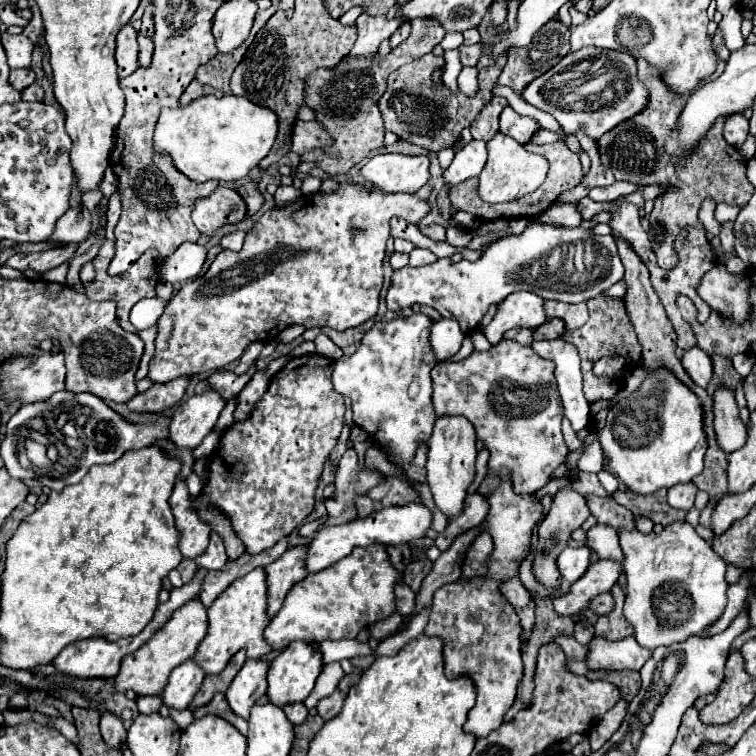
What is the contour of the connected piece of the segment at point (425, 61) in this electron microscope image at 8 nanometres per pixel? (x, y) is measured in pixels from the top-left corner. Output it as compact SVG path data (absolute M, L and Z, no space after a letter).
M426 54L410 64L404 64L402 68L394 70L394 74L388 76L388 88L380 98L380 112L384 118L384 128L394 132L400 140L418 144L430 152L438 152L442 148L448 148L462 132L462 128L470 126L476 114L488 104L492 98L492 86L496 84L500 76L500 68L494 64L488 68L482 68L478 74L480 90L476 98L468 98L462 92L450 92L446 86L436 88L430 80L430 74L436 66L442 66L444 60L434 54Z

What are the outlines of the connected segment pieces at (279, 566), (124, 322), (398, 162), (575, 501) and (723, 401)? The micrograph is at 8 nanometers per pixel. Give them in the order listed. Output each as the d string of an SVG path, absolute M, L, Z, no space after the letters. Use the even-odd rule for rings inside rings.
M308 544L306 546L294 546L286 550L276 562L266 566L268 576L268 612L274 616L288 594L288 590L304 580L308 576L306 572L306 556L308 556Z
M114 194L114 196L110 198L110 202L108 202L106 238L104 238L104 242L102 242L102 246L100 246L98 256L92 260L94 270L96 270L96 278L94 278L94 282L86 282L84 288L86 288L86 294L88 294L90 300L114 300L114 302L118 304L118 320L120 320L120 326L122 326L124 330L136 332L136 328L134 328L134 326L130 324L130 320L128 320L128 314L130 314L132 306L134 306L138 300L142 300L142 298L152 298L152 296L154 296L154 286L156 286L156 282L158 282L158 276L156 276L156 260L160 260L160 254L158 254L154 248L147 250L134 262L132 270L128 270L128 272L124 272L122 276L116 276L116 278L108 276L106 270L108 270L108 264L110 264L112 254L114 254L114 226L116 226L116 222L118 222L118 218L120 218L120 196Z
M380 154L374 156L360 174L376 188L396 194L414 194L428 182L428 158L404 156L404 154Z
M562 490L558 492L558 496L552 502L552 508L548 512L548 516L544 518L544 522L540 524L540 540L538 540L538 552L536 552L536 560L532 566L534 576L540 580L540 584L544 586L558 586L560 584L560 576L558 576L558 568L556 568L556 556L564 550L566 542L570 540L570 532L580 528L584 524L584 520L590 516L590 508L584 500L584 496L580 496L574 490Z
M718 390L718 394L714 394L714 430L718 446L726 454L742 448L748 438L746 426L738 416L738 406L730 390Z

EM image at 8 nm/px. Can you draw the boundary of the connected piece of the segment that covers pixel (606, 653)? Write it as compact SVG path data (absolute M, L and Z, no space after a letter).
M628 636L620 642L608 642L602 638L590 640L590 652L588 652L588 666L592 670L600 668L614 668L614 670L640 670L640 666L646 662L652 651L642 648L634 636Z

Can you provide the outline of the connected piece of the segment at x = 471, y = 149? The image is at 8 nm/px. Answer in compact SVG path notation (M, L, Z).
M472 140L468 142L452 160L452 164L442 172L444 178L444 188L450 192L456 184L464 182L470 176L478 176L482 168L486 166L488 160L488 150L486 142L482 140Z

